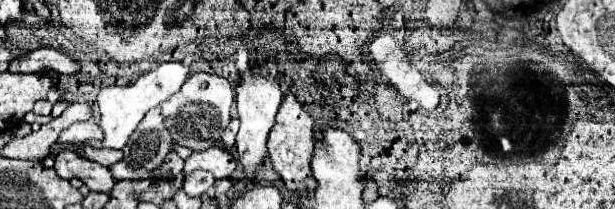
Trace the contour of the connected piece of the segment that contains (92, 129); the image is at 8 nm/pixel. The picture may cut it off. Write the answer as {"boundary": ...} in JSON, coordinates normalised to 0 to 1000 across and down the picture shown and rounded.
{"boundary":[[[143,574],[143,584],[127,584],[127,593],[117,593],[114,612],[107,612],[98,641],[94,679],[101,679],[101,689],[111,689],[111,679],[124,689],[124,679],[140,679],[140,670],[166,670],[166,660],[169,660],[166,612],[156,584]]]}

